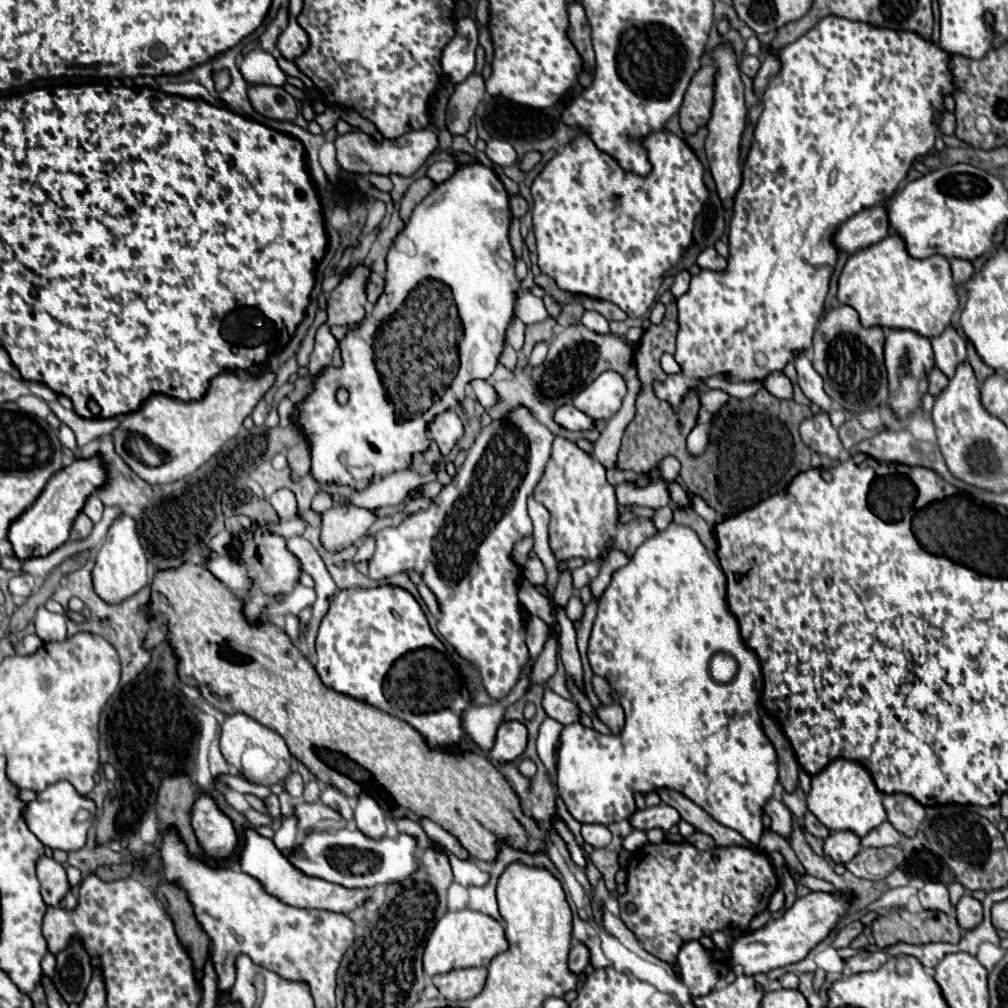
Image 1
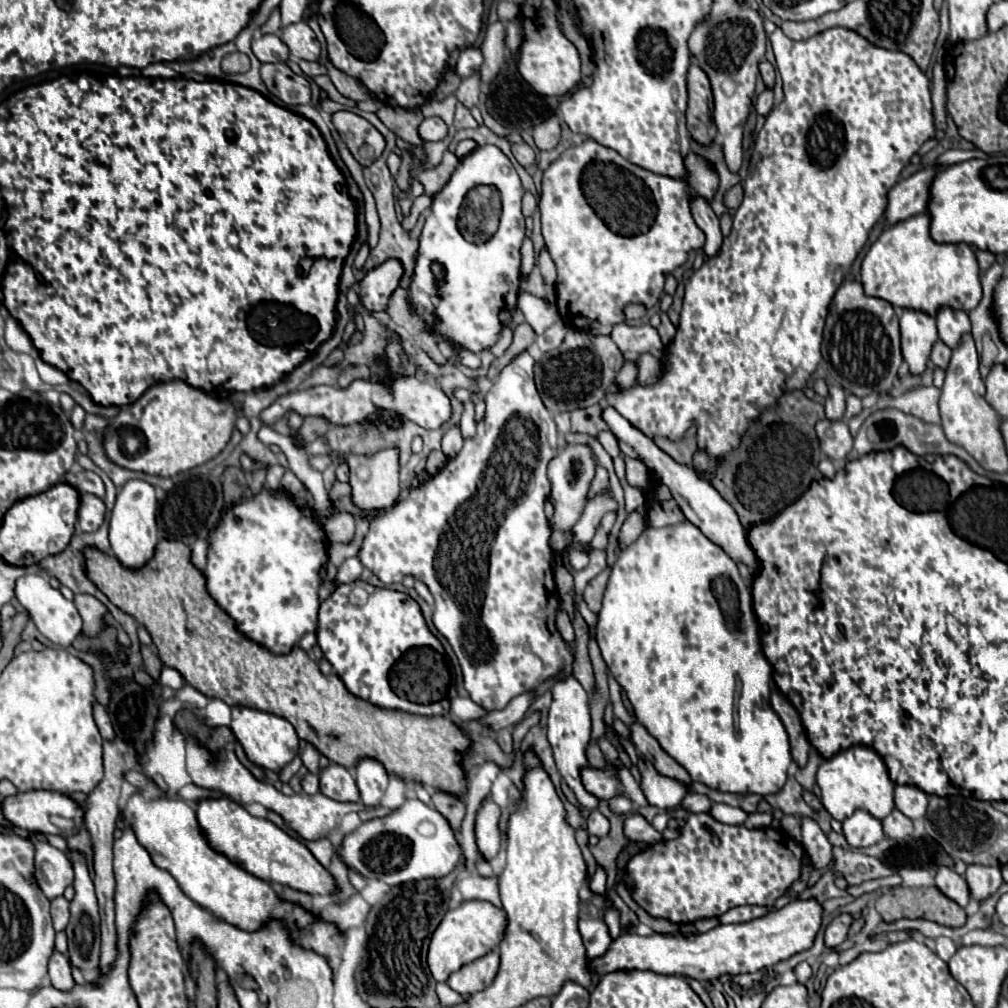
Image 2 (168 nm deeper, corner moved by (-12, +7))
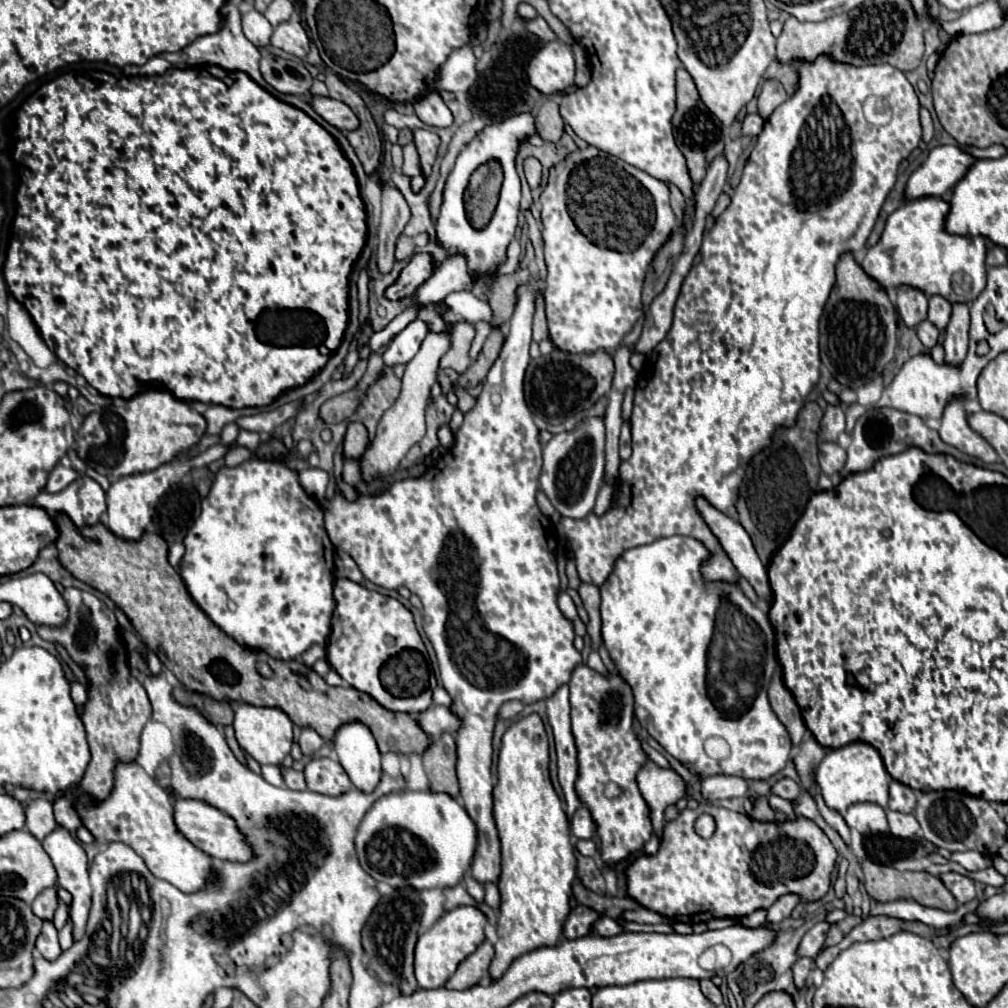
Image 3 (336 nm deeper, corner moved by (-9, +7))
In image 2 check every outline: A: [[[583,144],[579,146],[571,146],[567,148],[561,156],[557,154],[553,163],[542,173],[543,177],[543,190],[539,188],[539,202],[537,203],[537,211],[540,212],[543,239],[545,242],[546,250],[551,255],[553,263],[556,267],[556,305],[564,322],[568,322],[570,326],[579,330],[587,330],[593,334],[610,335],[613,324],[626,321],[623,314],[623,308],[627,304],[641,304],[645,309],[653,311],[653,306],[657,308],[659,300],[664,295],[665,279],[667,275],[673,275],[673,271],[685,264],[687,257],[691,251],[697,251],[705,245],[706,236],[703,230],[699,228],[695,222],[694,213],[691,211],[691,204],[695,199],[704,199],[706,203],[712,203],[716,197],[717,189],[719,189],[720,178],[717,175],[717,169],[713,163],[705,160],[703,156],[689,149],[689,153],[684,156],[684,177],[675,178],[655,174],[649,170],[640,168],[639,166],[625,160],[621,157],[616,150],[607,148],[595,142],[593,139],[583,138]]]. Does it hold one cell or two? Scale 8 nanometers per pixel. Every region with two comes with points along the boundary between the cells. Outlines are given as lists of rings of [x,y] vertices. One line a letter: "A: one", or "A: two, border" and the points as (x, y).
A: one

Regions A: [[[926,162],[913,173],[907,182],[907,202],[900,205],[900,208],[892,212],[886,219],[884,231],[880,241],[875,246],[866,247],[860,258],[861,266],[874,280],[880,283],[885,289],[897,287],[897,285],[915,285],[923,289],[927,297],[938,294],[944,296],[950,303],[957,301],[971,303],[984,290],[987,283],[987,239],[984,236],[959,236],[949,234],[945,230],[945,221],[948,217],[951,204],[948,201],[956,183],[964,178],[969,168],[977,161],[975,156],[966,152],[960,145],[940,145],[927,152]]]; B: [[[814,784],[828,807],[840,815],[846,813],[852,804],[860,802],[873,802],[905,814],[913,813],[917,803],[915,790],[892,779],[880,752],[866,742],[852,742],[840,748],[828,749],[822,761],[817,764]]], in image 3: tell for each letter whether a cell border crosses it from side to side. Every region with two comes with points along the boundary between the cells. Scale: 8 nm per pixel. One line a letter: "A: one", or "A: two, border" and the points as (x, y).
A: two, border (947, 198), (939, 195), (924, 195), (907, 199)
B: two, border (892, 779), (888, 785), (888, 803), (886, 807)

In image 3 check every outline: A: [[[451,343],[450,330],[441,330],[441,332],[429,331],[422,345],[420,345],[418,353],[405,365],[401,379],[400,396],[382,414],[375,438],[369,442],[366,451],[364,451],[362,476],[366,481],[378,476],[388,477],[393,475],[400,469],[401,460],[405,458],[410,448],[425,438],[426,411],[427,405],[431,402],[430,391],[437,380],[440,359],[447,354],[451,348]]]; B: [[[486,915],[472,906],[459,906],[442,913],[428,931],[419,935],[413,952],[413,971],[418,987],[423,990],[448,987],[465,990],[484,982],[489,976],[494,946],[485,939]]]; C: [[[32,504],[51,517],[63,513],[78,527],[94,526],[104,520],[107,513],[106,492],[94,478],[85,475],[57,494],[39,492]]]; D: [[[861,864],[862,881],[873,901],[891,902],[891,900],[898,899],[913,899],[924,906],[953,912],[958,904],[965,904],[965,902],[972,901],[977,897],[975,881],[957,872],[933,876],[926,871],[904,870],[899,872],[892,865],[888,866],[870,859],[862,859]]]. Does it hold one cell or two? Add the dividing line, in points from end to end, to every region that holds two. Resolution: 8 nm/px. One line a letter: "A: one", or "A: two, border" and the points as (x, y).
A: one
B: two, border (484, 938), (457, 966), (445, 982), (445, 986)
C: one
D: two, border (939, 876), (943, 885), (958, 903)

